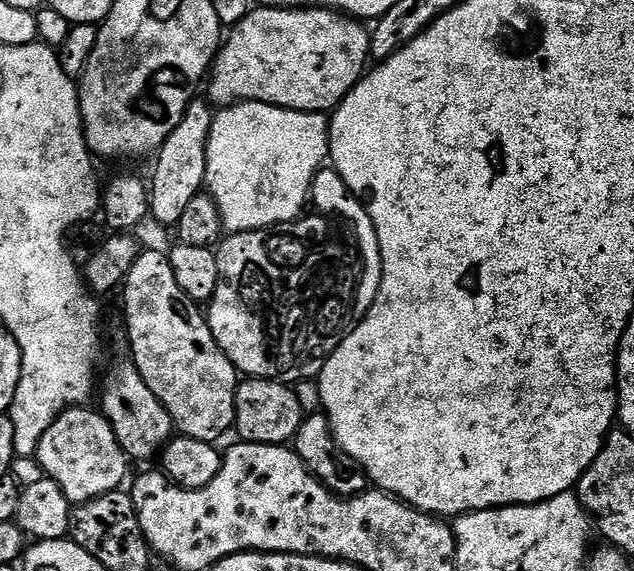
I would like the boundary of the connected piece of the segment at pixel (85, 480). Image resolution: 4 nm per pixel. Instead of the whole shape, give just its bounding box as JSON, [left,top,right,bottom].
[35,406,127,506]

